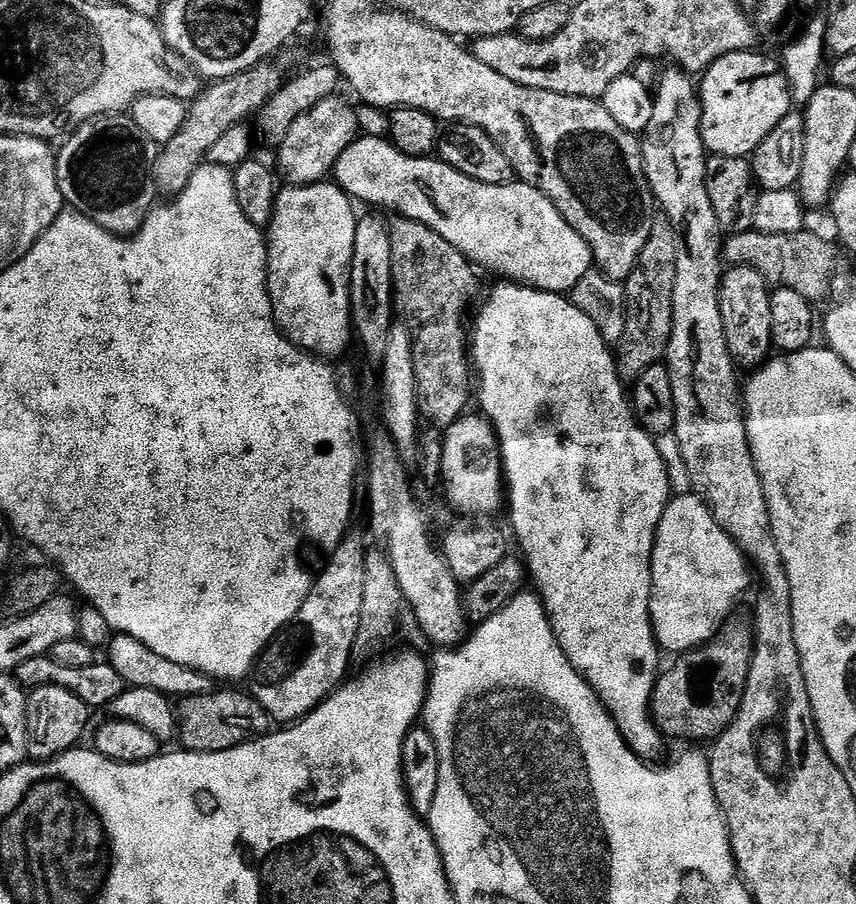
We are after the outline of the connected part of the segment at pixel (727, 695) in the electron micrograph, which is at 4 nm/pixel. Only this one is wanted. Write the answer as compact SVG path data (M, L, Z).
M723 631L712 643L679 657L680 660L668 673L661 675L653 686L651 716L656 727L669 740L715 741L732 725L742 706L744 691L752 665L753 645L740 632Z

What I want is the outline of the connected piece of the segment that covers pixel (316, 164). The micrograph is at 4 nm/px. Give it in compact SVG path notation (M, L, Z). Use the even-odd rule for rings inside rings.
M340 94L327 96L318 106L314 106L294 126L290 126L290 134L280 143L278 155L280 155L280 168L278 172L284 176L289 185L307 186L319 184L325 179L324 176L335 169L338 158L342 158L342 150L350 146L361 131L360 120L356 112L340 97ZM284 175L284 176L283 176Z

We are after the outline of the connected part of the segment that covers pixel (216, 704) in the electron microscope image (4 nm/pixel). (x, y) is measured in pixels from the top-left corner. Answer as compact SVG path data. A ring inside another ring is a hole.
M213 690L208 696L195 696L180 700L178 704L178 740L190 752L225 752L251 740L260 740L273 731L274 721L267 710L257 702L255 695L244 692L220 692Z

